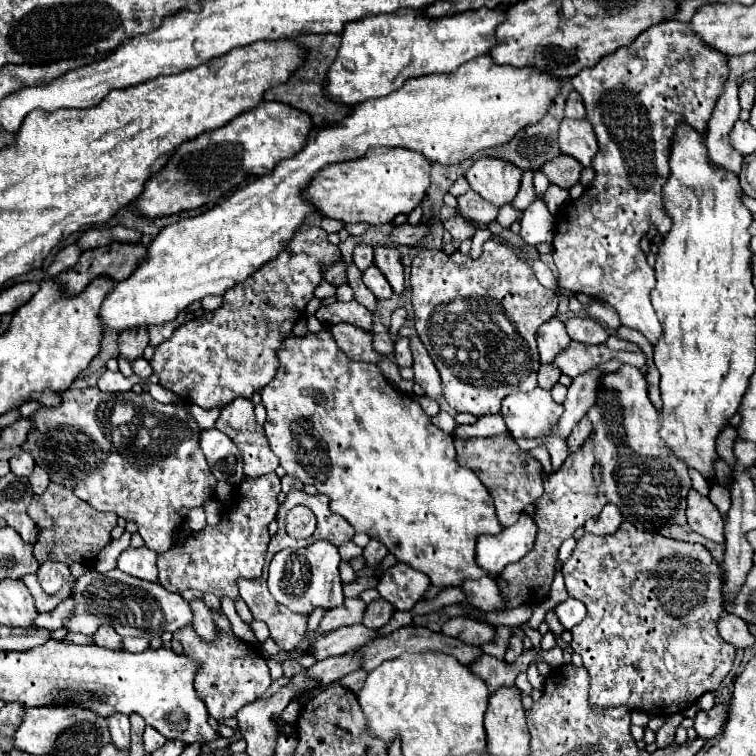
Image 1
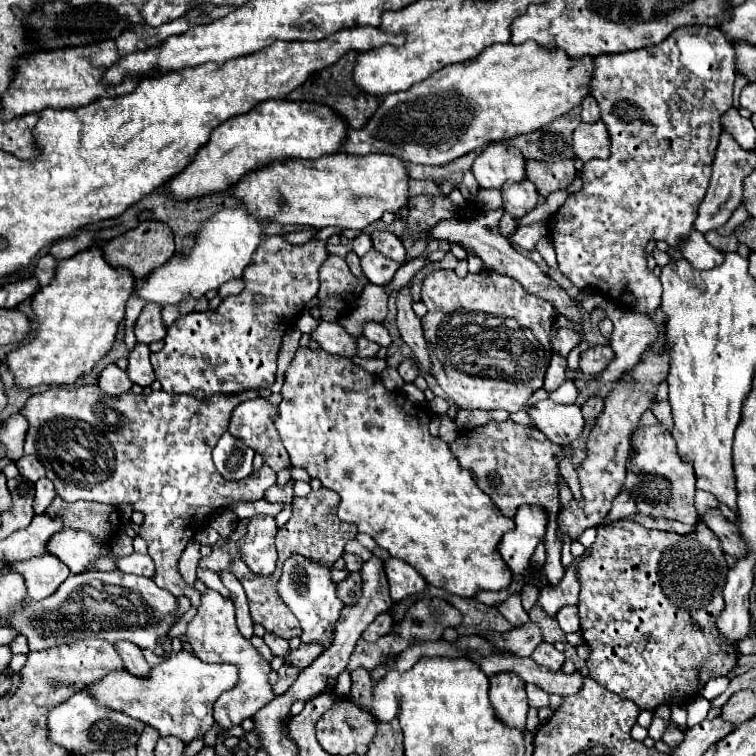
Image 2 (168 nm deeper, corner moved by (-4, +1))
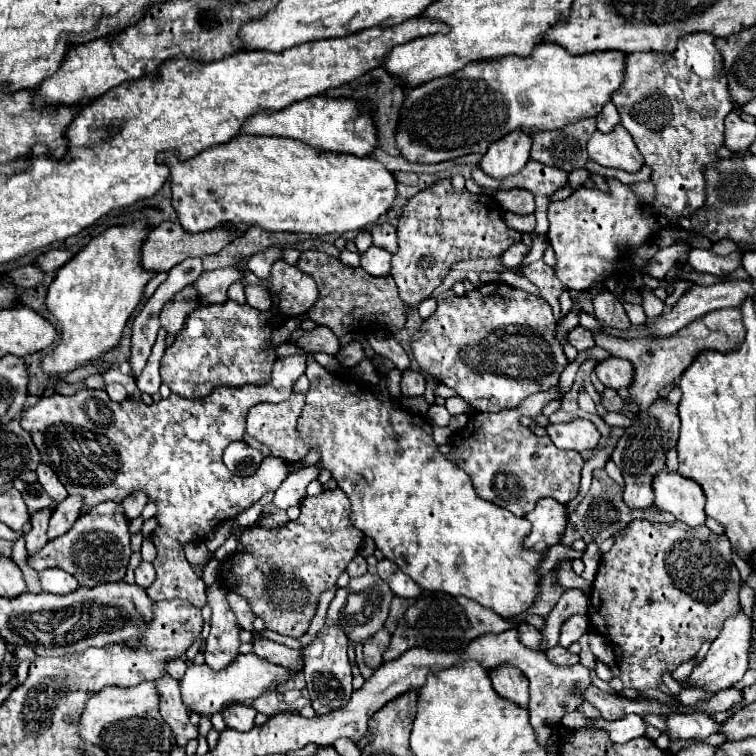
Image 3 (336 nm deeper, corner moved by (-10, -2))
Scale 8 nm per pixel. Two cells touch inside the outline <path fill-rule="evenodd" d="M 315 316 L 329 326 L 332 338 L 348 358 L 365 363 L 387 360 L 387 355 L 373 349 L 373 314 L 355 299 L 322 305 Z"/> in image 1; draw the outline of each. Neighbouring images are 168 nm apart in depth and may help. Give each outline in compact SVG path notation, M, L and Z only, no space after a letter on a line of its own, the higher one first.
M355 299L350 302L336 301L328 306L320 306L316 318L325 326L349 323L359 329L372 331L373 314Z
M339 323L329 326L330 334L342 352L348 354L353 361L377 363L387 360L387 355L373 349L372 331L359 329L349 323Z

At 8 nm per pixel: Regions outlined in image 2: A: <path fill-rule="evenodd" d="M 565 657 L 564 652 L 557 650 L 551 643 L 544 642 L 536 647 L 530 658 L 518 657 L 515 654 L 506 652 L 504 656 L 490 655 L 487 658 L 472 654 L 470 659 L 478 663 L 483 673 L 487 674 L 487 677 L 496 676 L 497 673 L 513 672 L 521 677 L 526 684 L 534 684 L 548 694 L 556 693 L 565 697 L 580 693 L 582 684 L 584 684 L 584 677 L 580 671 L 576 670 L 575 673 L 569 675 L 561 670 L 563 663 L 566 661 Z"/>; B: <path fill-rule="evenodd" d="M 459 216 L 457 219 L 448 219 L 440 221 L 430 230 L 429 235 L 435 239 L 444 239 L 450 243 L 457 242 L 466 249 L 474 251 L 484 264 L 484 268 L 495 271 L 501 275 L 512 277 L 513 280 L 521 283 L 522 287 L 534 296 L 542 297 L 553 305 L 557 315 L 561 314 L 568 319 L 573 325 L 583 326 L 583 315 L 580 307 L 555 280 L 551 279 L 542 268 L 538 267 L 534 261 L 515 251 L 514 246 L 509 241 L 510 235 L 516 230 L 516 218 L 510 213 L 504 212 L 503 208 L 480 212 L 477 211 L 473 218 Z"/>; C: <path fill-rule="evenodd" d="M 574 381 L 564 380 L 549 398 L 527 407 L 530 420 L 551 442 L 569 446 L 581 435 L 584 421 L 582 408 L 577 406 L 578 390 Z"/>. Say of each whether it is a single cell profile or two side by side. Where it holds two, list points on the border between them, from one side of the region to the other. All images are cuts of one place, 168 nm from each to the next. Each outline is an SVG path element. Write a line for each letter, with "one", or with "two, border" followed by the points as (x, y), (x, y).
A: two, border (529, 658), (546, 667), (560, 670)
B: two, border (504, 212), (498, 220), (497, 229), (508, 238)
C: two, border (548, 398), (555, 402), (574, 404)

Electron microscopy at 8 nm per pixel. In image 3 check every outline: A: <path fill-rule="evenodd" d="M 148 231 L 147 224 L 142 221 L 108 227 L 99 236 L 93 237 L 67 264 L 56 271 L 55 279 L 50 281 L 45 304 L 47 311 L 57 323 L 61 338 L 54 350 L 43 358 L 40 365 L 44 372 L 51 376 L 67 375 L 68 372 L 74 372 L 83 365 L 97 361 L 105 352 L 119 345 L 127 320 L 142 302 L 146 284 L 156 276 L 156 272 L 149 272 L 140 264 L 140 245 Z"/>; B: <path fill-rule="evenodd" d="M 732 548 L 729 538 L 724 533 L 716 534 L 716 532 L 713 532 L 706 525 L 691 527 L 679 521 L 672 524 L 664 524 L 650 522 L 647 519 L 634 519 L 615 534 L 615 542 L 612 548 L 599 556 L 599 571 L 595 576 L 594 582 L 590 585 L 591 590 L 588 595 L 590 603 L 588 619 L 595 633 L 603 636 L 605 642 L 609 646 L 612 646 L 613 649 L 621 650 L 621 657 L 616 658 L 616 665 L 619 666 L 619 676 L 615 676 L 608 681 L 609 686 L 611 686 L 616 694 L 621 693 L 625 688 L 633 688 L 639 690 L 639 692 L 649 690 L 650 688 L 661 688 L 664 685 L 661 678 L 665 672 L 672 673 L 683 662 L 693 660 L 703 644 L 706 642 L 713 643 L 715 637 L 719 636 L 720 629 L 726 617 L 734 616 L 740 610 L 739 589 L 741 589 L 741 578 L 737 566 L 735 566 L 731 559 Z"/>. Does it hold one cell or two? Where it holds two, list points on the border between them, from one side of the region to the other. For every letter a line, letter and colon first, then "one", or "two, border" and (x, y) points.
A: one
B: one

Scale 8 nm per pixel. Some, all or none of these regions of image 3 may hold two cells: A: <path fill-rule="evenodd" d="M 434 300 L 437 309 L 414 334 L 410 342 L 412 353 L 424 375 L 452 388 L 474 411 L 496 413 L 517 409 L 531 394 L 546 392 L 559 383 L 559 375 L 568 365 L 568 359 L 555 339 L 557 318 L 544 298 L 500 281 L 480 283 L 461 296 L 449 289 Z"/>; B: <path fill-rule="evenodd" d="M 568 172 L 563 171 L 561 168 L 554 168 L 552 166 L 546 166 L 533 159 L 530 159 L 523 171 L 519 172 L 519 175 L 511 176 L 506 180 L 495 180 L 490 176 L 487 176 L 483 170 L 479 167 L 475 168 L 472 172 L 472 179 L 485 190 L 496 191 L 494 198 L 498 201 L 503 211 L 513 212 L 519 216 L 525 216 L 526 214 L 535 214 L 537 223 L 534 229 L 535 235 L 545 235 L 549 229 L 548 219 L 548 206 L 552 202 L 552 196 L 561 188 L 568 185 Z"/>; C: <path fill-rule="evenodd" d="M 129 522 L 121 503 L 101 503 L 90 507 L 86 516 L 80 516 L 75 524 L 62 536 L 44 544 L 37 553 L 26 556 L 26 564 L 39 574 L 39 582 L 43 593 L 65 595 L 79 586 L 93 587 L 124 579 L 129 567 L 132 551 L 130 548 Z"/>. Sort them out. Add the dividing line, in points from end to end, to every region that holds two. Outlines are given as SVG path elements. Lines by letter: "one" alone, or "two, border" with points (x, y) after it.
A: one
B: two, border (496, 191), (510, 187), (524, 187), (528, 189), (534, 197), (534, 213)
C: two, border (38, 572), (44, 567), (59, 567), (68, 572), (79, 585)

